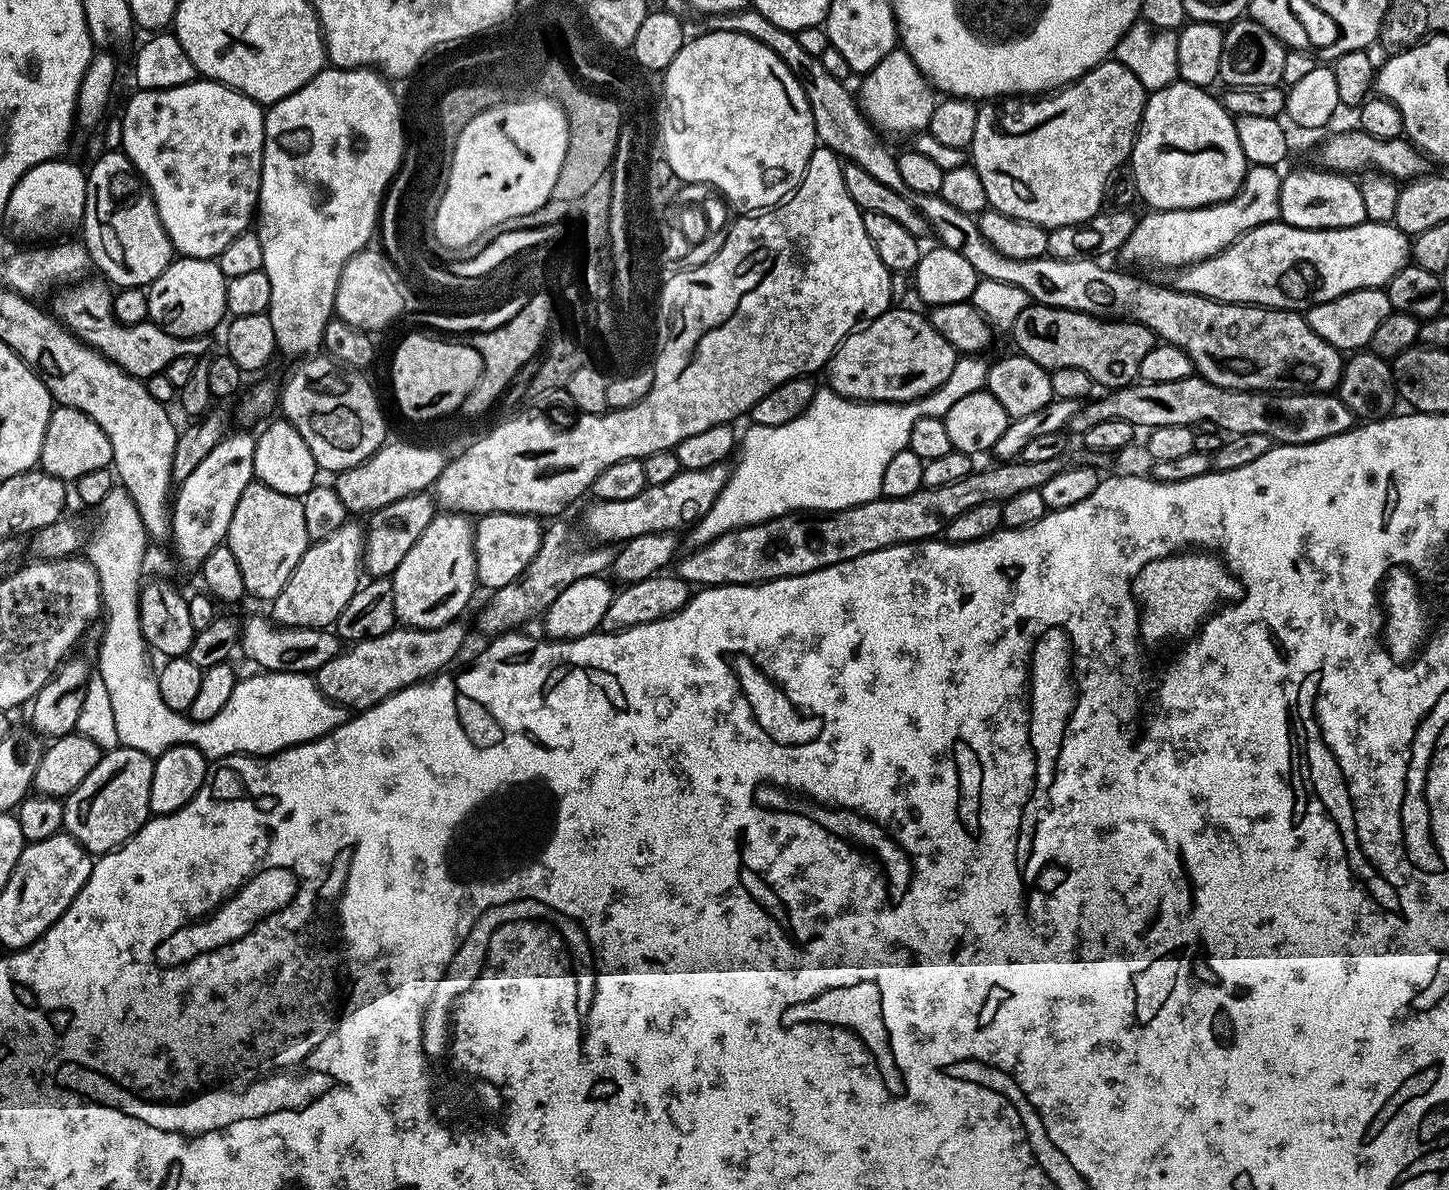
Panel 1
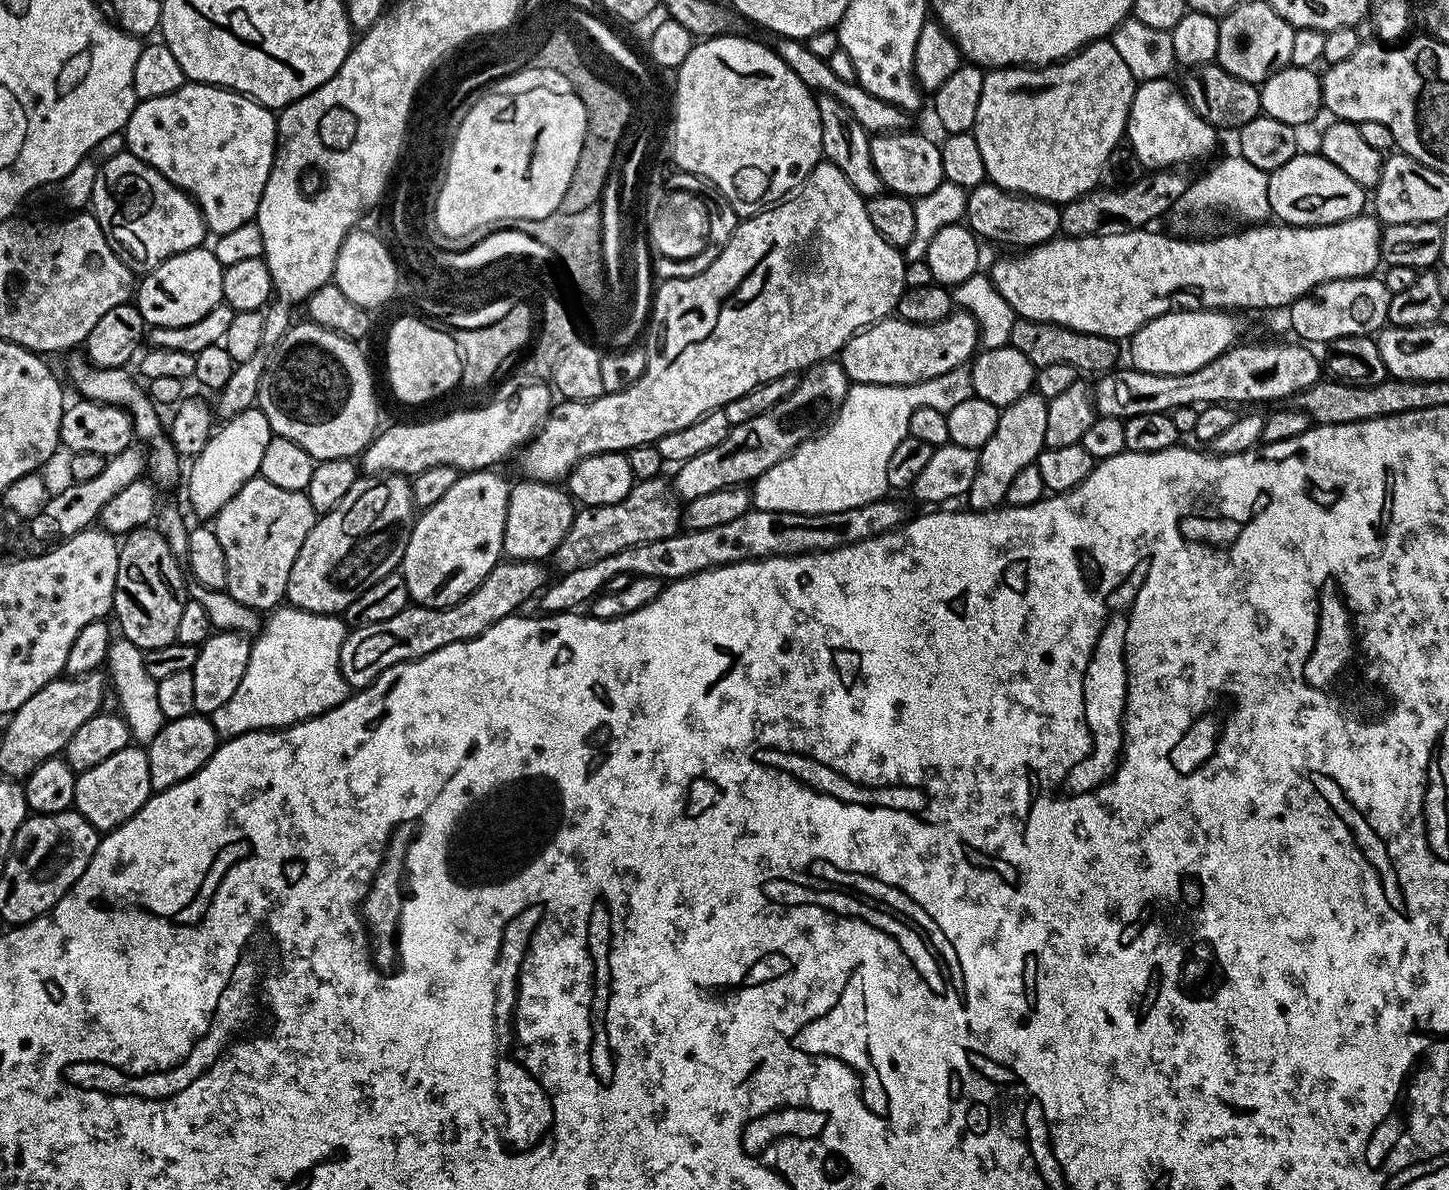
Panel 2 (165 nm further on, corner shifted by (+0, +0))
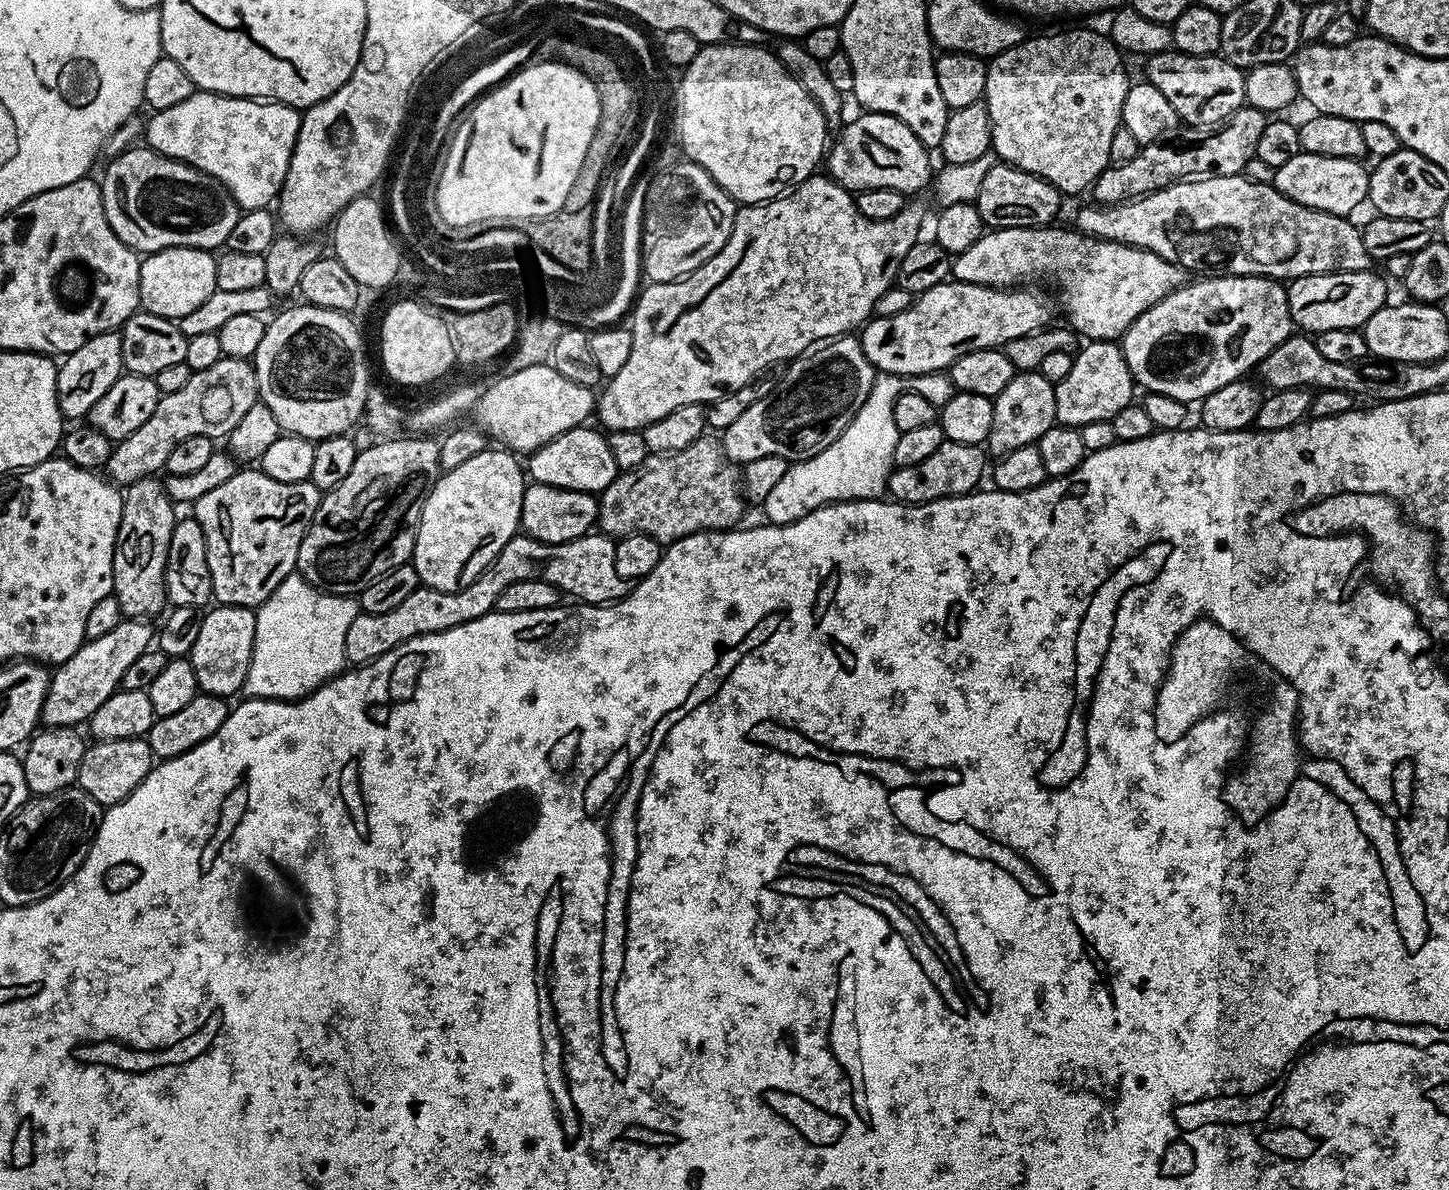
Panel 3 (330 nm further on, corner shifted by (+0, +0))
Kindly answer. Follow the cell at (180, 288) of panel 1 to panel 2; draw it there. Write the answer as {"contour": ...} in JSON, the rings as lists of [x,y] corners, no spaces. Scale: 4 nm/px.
{"contour":[[[201,246],[174,254],[166,258],[155,270],[139,281],[134,292],[134,303],[142,314],[145,325],[153,328],[162,326],[190,326],[198,318],[206,318],[214,306],[222,303],[222,274],[224,267],[214,258],[211,247]]]}

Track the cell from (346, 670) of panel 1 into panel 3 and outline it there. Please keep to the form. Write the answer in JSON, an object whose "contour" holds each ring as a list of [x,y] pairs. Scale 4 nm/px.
{"contour":[[[517,534],[510,542],[506,542],[491,566],[478,579],[470,582],[470,586],[457,592],[443,592],[421,586],[395,610],[386,610],[386,614],[361,612],[354,622],[350,622],[350,630],[346,630],[344,659],[352,666],[369,664],[410,638],[450,630],[454,626],[482,618],[495,609],[498,594],[502,594],[510,582],[526,582],[526,578],[550,582],[561,593],[569,592],[577,596],[577,601],[586,604],[613,603],[627,596],[630,591],[630,582],[622,578],[614,566],[615,549],[615,543],[603,534],[579,536],[576,540],[561,544],[547,544],[535,540],[533,536]]]}

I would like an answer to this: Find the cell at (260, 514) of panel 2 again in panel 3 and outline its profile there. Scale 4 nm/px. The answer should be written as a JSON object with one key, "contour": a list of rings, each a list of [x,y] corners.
{"contour":[[[237,470],[222,482],[222,486],[214,486],[214,490],[194,501],[194,518],[198,526],[202,526],[202,534],[206,534],[206,562],[210,566],[212,595],[217,605],[229,604],[255,610],[268,601],[283,580],[296,572],[298,546],[302,546],[302,538],[312,525],[321,495],[311,479],[278,482],[259,470]]]}

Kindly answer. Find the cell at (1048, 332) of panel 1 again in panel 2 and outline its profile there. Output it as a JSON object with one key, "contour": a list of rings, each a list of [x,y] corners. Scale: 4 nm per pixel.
{"contour":[[[1021,320],[1014,322],[1010,330],[1008,344],[1014,350],[1022,350],[1026,358],[1035,364],[1037,369],[1042,366],[1054,366],[1054,362],[1066,362],[1074,366],[1081,373],[1096,372],[1103,374],[1113,371],[1117,367],[1116,359],[1120,356],[1121,345],[1108,336],[1095,336],[1089,332],[1075,332],[1057,324],[1043,324],[1037,320]]]}

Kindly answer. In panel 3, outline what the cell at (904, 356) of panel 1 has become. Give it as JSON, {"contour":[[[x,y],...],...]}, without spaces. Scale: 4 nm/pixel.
{"contour":[[[960,280],[945,282],[938,286],[934,286],[930,290],[919,293],[919,295],[913,299],[912,305],[902,314],[894,314],[893,316],[876,316],[875,318],[869,319],[867,323],[863,325],[858,339],[862,346],[862,350],[866,354],[866,358],[874,367],[876,367],[877,373],[883,374],[889,372],[895,376],[926,376],[929,372],[948,370],[951,369],[952,363],[962,354],[973,352],[974,350],[982,350],[983,348],[1000,348],[1006,342],[1010,342],[1010,338],[1022,338],[1022,334],[1036,332],[1038,329],[1045,327],[1045,325],[1051,321],[1048,319],[1052,316],[1052,308],[1048,305],[1047,298],[1040,292],[1031,292],[1028,288],[1031,287],[1020,286],[1013,290],[1012,288],[987,288],[981,284],[963,284]]]}

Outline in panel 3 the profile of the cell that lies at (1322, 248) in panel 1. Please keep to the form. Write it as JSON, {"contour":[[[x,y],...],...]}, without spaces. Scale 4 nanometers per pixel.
{"contour":[[[1049,226],[1046,228],[994,228],[991,230],[986,230],[983,232],[978,238],[978,242],[974,242],[974,246],[970,246],[967,250],[962,250],[961,252],[955,253],[953,262],[952,262],[952,271],[950,273],[952,280],[960,280],[963,284],[981,284],[982,286],[986,286],[987,288],[1012,288],[1013,286],[1023,285],[1025,282],[1032,282],[1028,280],[1044,280],[1048,279],[1050,283],[1057,284],[1060,287],[1060,300],[1064,303],[1064,312],[1068,315],[1067,323],[1070,325],[1073,332],[1079,334],[1081,337],[1087,338],[1088,340],[1111,340],[1113,342],[1119,341],[1121,337],[1123,337],[1124,332],[1131,326],[1137,318],[1140,317],[1142,313],[1146,310],[1150,310],[1150,306],[1154,306],[1158,302],[1162,302],[1162,298],[1166,298],[1166,294],[1170,294],[1174,290],[1178,290],[1184,283],[1186,283],[1186,270],[1182,266],[1178,266],[1174,262],[1170,262],[1166,258],[1162,258],[1158,254],[1154,254],[1150,250],[1146,250],[1145,248],[1132,248],[1129,244],[1123,244],[1122,242],[1110,242],[1109,240],[1098,240],[1094,236],[1088,236],[1084,232],[1077,232],[1073,230],[1071,227],[1068,228],[1056,228],[1057,226]]]}

